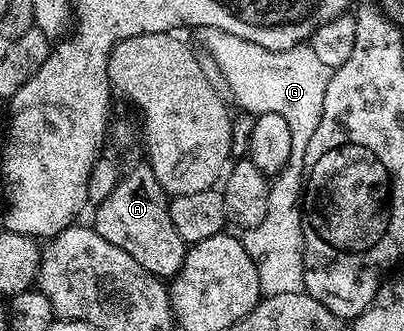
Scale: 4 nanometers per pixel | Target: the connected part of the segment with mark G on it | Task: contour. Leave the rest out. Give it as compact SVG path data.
M212 27L202 28L201 35L204 49L219 66L232 97L243 106L240 108L253 116L265 113L280 114L289 125L292 149L285 167L270 180L269 210L265 212L261 225L246 228L241 238L245 245L245 253L249 253L249 257L253 257L253 265L257 265L257 279L261 281L264 296L304 293L301 200L305 186L305 149L309 149L309 141L317 130L317 124L321 122L325 89L329 85L332 68L322 63L310 45L274 51L265 49L265 45L253 45L253 41L245 41L245 37L233 37L233 33L225 33Z

